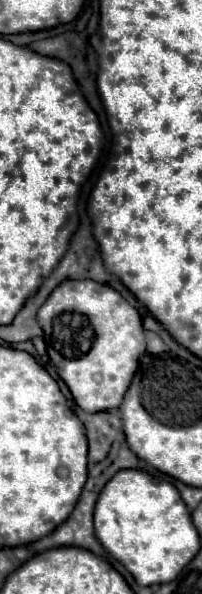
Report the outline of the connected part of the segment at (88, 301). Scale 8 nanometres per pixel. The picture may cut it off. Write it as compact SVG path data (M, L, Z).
M65 280L39 308L37 320L45 332L47 354L51 356L57 374L69 386L77 406L85 412L117 408L131 384L135 370L138 370L139 356L145 352L145 328L141 324L139 312L107 284L99 284L93 280Z

